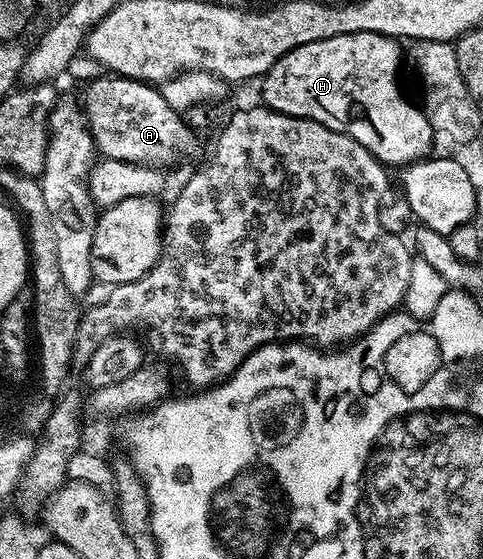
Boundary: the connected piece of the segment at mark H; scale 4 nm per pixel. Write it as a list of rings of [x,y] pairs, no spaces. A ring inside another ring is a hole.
[[[350,33],[297,46],[284,57],[277,59],[262,78],[262,104],[268,109],[276,109],[279,113],[304,117],[333,131],[349,135],[354,141],[361,143],[365,151],[383,162],[384,166],[406,167],[412,161],[422,161],[432,152],[433,130],[422,108],[418,104],[410,105],[399,86],[399,64],[403,61],[399,45],[396,38],[380,33]]]

